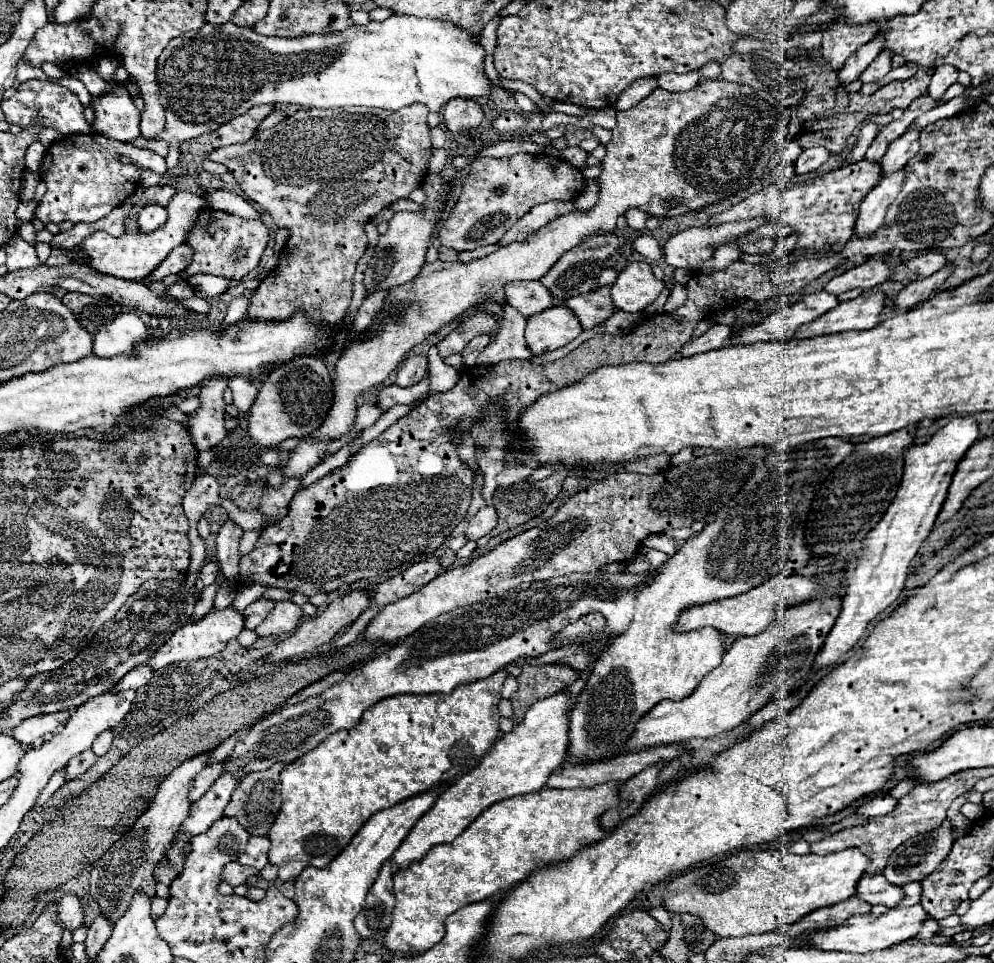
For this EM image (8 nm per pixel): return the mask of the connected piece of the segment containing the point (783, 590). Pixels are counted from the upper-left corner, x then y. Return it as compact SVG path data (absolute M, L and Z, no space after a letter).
M776 575L776 577L768 579L766 583L754 587L746 593L728 597L728 599L720 599L720 601L710 601L710 603L696 605L696 607L686 607L678 615L674 631L682 633L682 631L694 631L694 629L702 629L702 627L714 627L720 633L738 635L738 637L758 635L760 631L764 631L774 621L774 607L804 603L804 601L812 599L814 593L818 593L818 589L820 589L820 581L816 581L812 577L802 577L802 575L782 577L782 575Z

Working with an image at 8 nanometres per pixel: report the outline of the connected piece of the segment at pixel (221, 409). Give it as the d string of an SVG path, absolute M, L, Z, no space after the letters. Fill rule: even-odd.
M210 379L200 391L202 405L190 415L190 439L198 451L218 445L228 433L224 427L226 403L222 399L226 385L226 379Z

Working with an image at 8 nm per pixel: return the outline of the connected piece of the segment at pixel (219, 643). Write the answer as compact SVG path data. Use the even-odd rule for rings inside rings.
M232 607L224 609L224 611L216 611L212 609L206 617L202 617L196 623L188 623L186 627L182 627L182 631L176 631L146 663L152 671L158 671L162 667L168 667L172 663L178 661L198 661L198 659L206 659L206 657L214 657L216 653L220 653L222 649L226 649L226 645L236 639L242 631L242 613L234 611Z

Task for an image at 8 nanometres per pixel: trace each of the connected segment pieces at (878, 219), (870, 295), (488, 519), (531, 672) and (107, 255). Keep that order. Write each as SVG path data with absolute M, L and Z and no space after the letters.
M902 169L902 171L894 173L894 175L886 175L878 183L878 187L874 187L866 195L866 199L860 203L854 235L872 235L878 227L882 227L886 209L890 207L890 203L900 193L904 181L906 181L906 171Z
M870 289L858 295L852 301L838 303L832 311L818 317L814 323L798 329L796 339L808 339L828 333L840 333L850 329L872 329L880 323L880 315L884 311L886 295L880 289Z
M486 505L482 507L470 521L468 521L468 529L466 529L466 537L478 541L480 537L488 535L498 523L498 513L494 505Z
M524 665L518 677L518 691L510 699L514 707L512 721L522 723L530 705L564 691L578 677L580 673L566 665Z
M178 191L170 205L168 205L168 221L156 229L150 235L120 235L120 237L112 237L106 235L102 231L90 235L84 239L84 249L88 253L88 265L94 267L96 271L106 271L106 275L114 275L120 279L130 279L130 281L142 281L154 267L160 265L160 261L166 259L166 255L184 243L198 211L202 209L202 197L188 193L188 191Z

